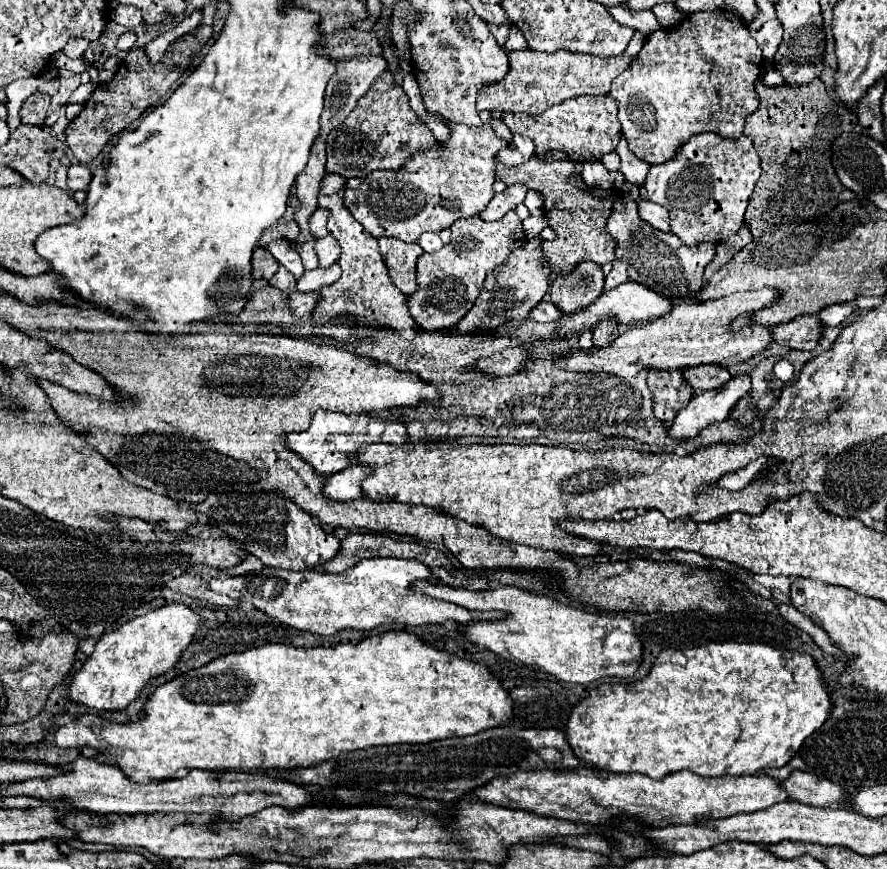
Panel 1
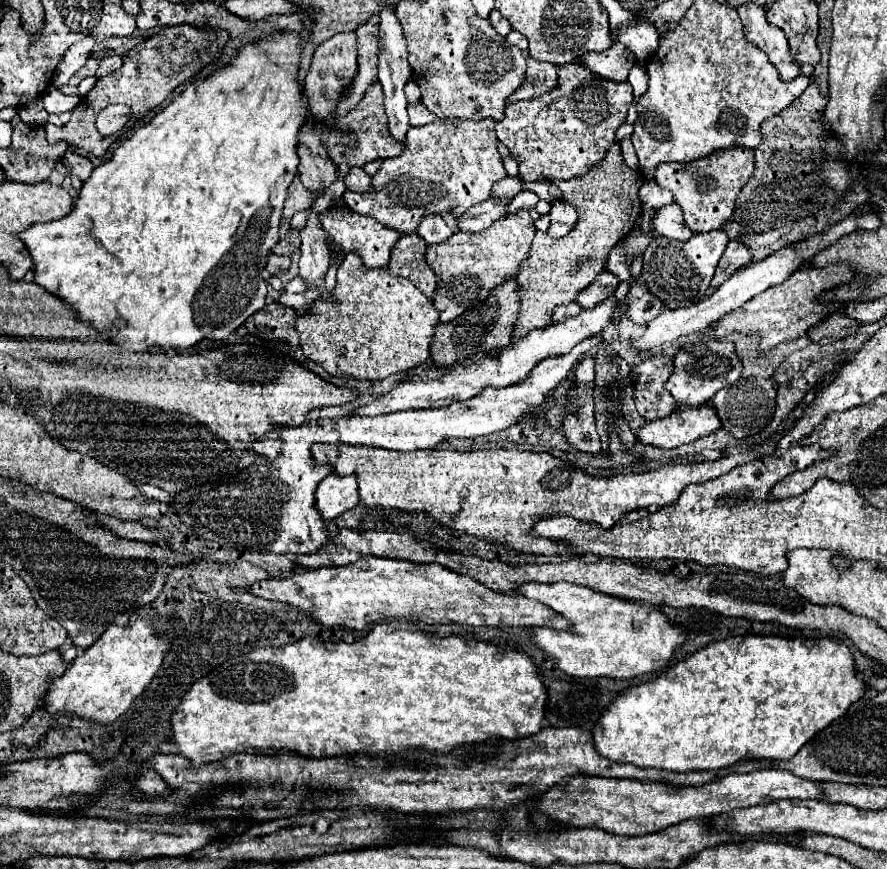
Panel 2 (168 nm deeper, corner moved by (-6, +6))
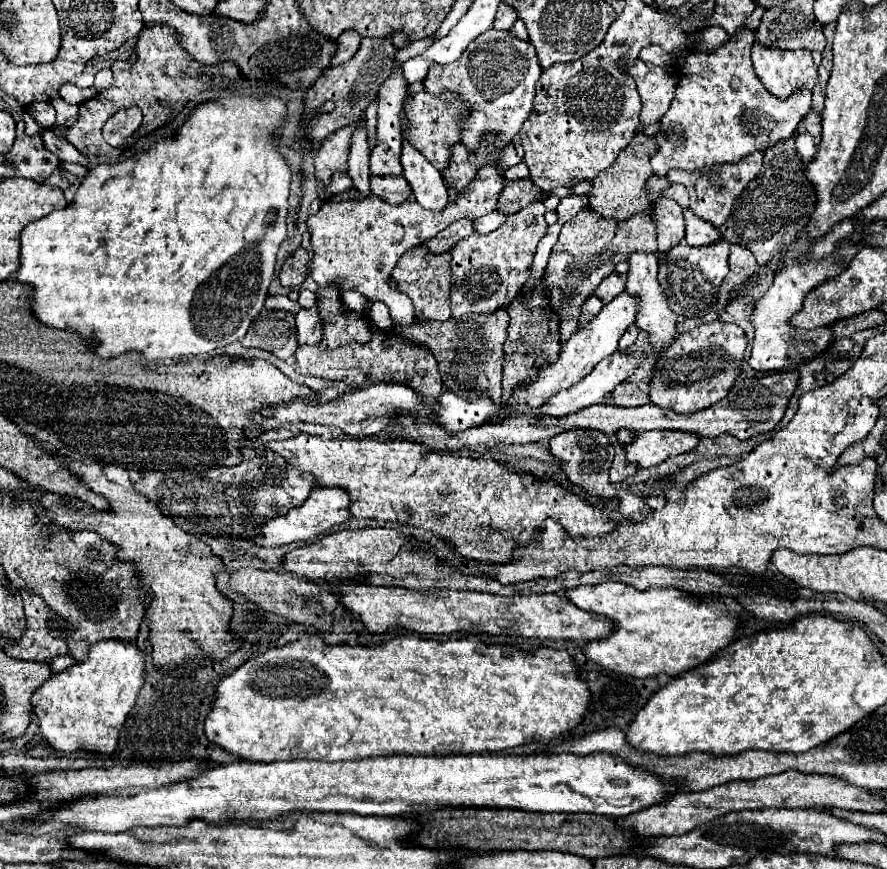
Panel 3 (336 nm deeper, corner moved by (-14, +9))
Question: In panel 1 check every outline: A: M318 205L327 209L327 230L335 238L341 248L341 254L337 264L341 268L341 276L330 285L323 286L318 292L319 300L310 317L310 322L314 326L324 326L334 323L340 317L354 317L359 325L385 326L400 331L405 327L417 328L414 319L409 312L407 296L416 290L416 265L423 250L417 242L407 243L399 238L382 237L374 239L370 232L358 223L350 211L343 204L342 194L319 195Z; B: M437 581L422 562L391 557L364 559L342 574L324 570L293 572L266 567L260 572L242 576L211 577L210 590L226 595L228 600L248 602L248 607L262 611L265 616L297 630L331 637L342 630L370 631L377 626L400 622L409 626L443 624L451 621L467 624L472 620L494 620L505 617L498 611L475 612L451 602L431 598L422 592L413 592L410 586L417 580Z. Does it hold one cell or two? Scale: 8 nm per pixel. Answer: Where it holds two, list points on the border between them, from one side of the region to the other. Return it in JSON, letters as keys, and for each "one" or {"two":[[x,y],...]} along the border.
{"A":{"two":[[378,239],[378,250],[389,278],[406,297]]},"B":"one"}

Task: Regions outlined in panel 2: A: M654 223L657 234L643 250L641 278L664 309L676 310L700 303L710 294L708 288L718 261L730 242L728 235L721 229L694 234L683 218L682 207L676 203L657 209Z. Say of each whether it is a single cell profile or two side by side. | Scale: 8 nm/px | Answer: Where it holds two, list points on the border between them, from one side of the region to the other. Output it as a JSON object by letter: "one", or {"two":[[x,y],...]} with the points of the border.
{"A":{"two":[[693,233],[685,241],[657,234]]}}

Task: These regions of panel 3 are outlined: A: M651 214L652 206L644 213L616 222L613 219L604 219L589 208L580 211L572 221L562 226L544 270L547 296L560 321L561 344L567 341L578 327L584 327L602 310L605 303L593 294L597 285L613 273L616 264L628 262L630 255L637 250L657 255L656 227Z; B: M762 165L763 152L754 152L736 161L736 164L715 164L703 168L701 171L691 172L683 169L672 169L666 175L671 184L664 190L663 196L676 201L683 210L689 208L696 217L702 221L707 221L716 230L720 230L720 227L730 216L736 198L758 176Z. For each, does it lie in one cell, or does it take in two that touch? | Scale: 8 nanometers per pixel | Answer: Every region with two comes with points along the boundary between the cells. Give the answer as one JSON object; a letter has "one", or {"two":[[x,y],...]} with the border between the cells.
{"A":{"two":[[592,296],[581,306],[578,315],[578,326]]},"B":{"two":[[671,184],[680,183],[685,188],[689,207]]}}

